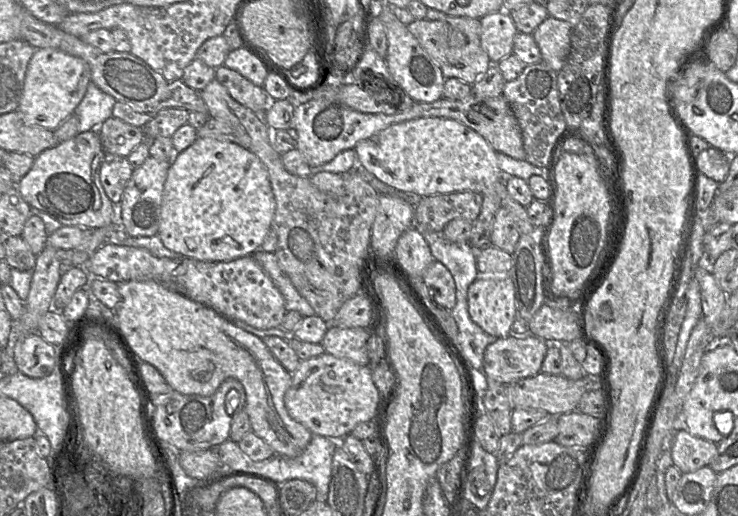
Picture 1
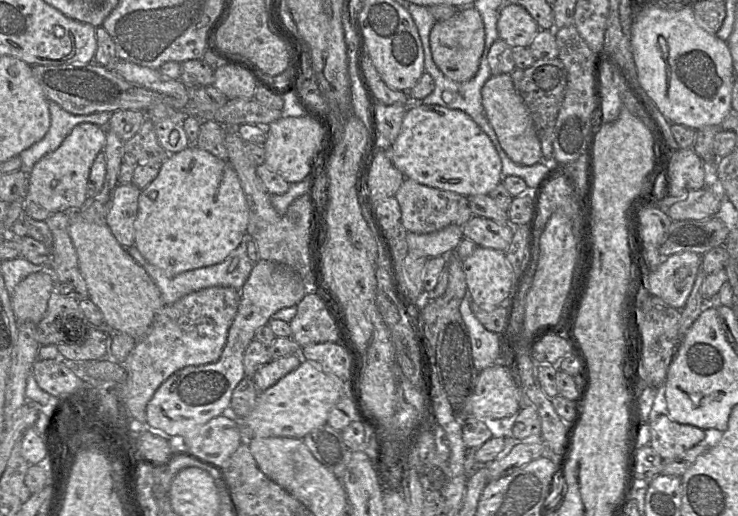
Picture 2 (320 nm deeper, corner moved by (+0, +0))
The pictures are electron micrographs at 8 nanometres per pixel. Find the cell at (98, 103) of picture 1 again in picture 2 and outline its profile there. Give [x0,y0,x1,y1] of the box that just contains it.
[19,101,111,174]

